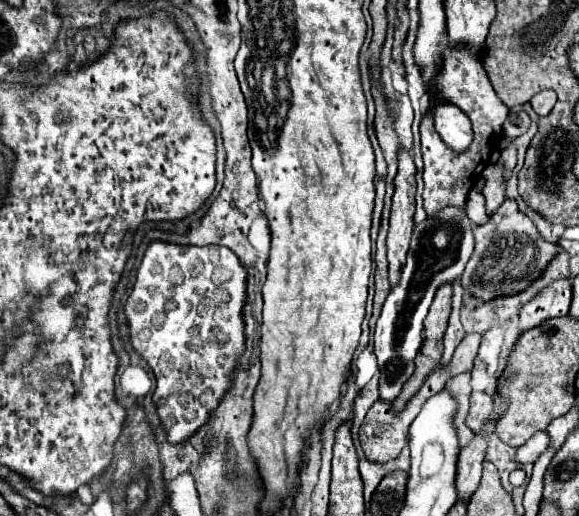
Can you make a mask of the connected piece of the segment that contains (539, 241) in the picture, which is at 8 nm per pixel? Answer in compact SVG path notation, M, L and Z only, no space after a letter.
M475 227L473 235L475 235L475 251L461 275L461 281L463 287L481 303L525 291L535 279L543 275L553 257L557 257L561 251L557 243L549 243L543 237L537 237L537 229L535 237L477 237Z

